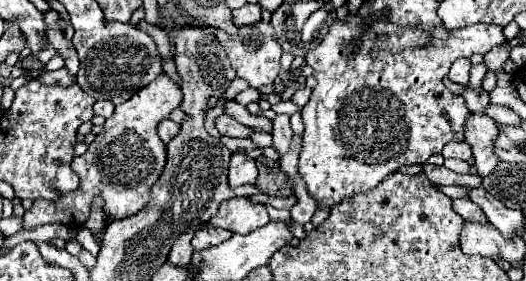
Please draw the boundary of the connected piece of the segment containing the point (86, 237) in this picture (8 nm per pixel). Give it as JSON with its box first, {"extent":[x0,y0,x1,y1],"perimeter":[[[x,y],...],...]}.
{"extent":[76,227,100,255],"perimeter":[[[81,227],[80,230],[78,230],[76,240],[80,245],[84,245],[93,255],[98,254],[100,245],[95,241],[92,233],[86,227]]]}

